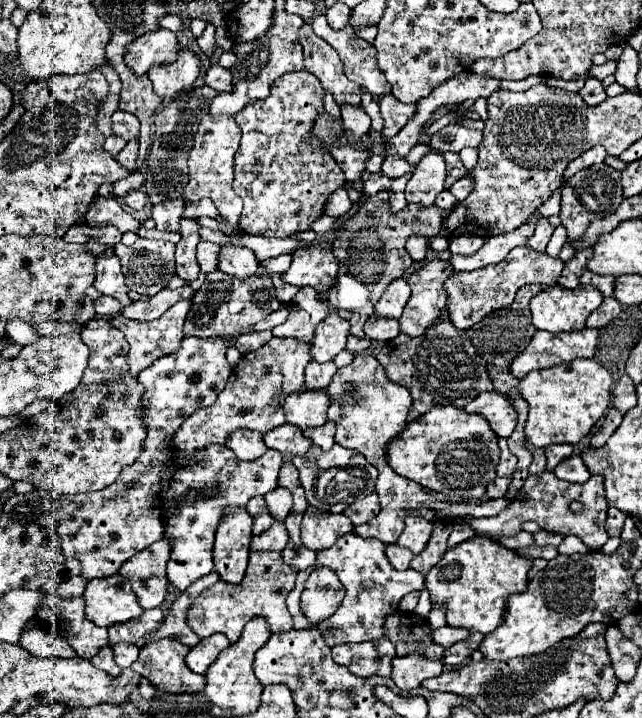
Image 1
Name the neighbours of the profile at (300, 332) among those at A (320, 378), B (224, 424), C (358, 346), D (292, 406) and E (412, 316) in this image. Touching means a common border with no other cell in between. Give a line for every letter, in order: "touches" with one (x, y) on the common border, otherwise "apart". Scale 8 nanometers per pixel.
A: apart
B: touches (291, 337)
C: apart
D: apart
E: apart

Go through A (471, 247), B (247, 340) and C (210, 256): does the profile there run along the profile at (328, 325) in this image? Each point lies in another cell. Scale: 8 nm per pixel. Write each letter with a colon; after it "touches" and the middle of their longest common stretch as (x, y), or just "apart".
A: apart
B: apart
C: apart

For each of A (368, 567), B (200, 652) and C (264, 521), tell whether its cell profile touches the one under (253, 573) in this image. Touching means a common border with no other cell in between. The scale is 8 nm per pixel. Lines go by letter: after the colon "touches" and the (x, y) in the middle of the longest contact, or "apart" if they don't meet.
A: touches (287, 597)
B: touches (219, 632)
C: apart

